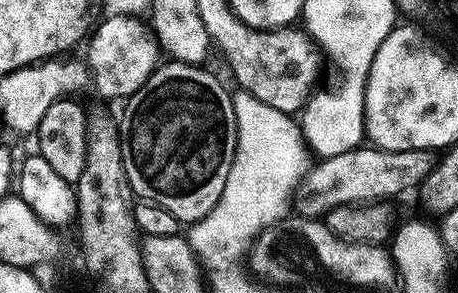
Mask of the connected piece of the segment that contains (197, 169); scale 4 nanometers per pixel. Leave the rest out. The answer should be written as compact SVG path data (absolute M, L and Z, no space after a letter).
M173 59L159 64L150 78L133 95L125 98L126 114L120 117L120 129L124 134L122 158L131 189L139 198L168 207L179 223L204 219L204 215L216 207L224 191L224 183L228 183L228 171L238 142L231 90L226 90L221 79L208 70L201 65L189 65Z

